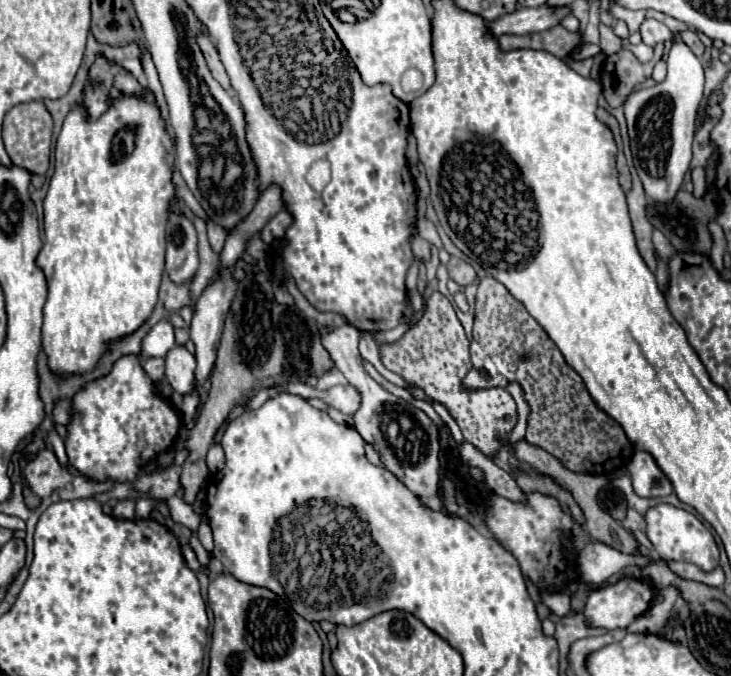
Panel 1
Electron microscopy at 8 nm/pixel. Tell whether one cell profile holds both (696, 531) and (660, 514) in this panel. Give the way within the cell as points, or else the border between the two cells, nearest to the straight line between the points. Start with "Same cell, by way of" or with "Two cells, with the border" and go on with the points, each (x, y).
Same cell, by way of (677, 527)

